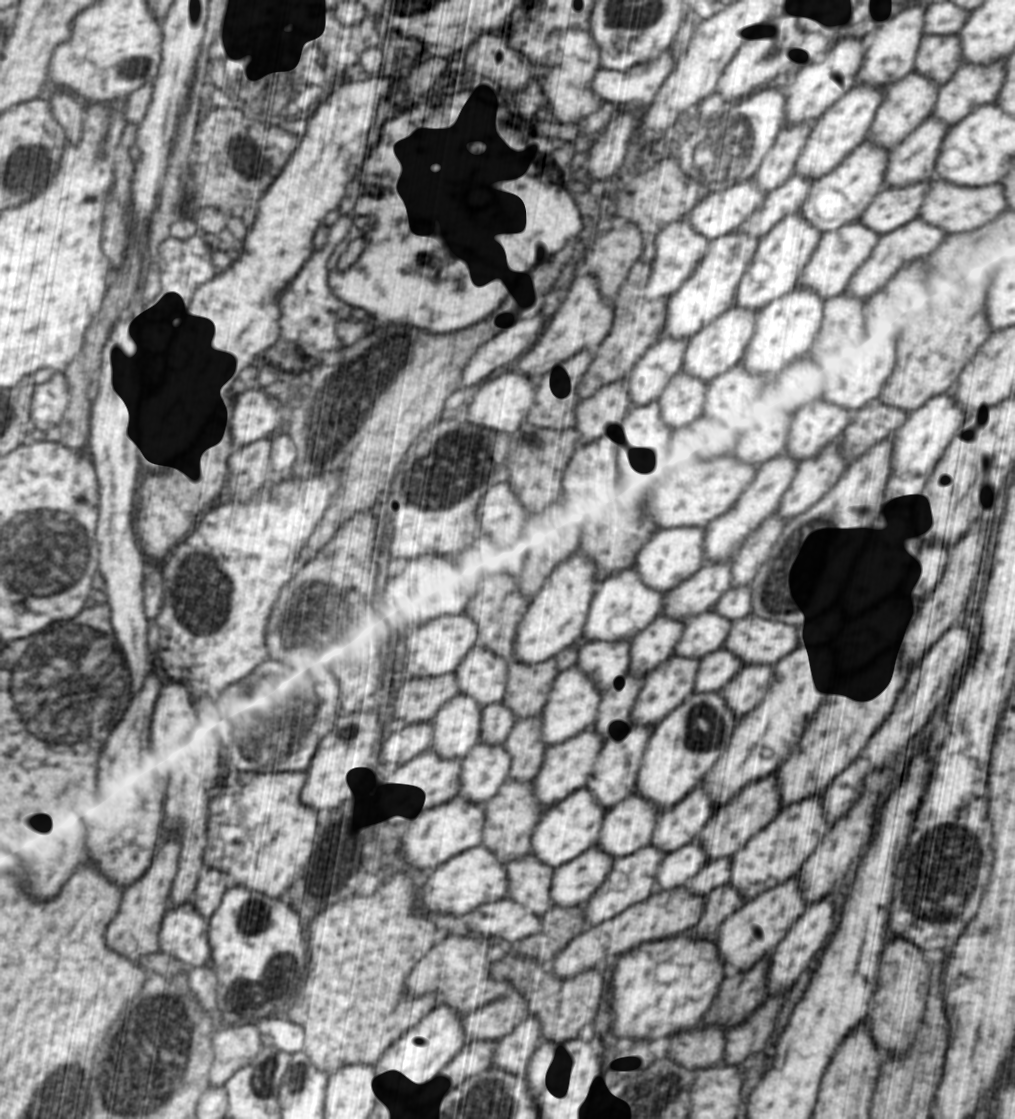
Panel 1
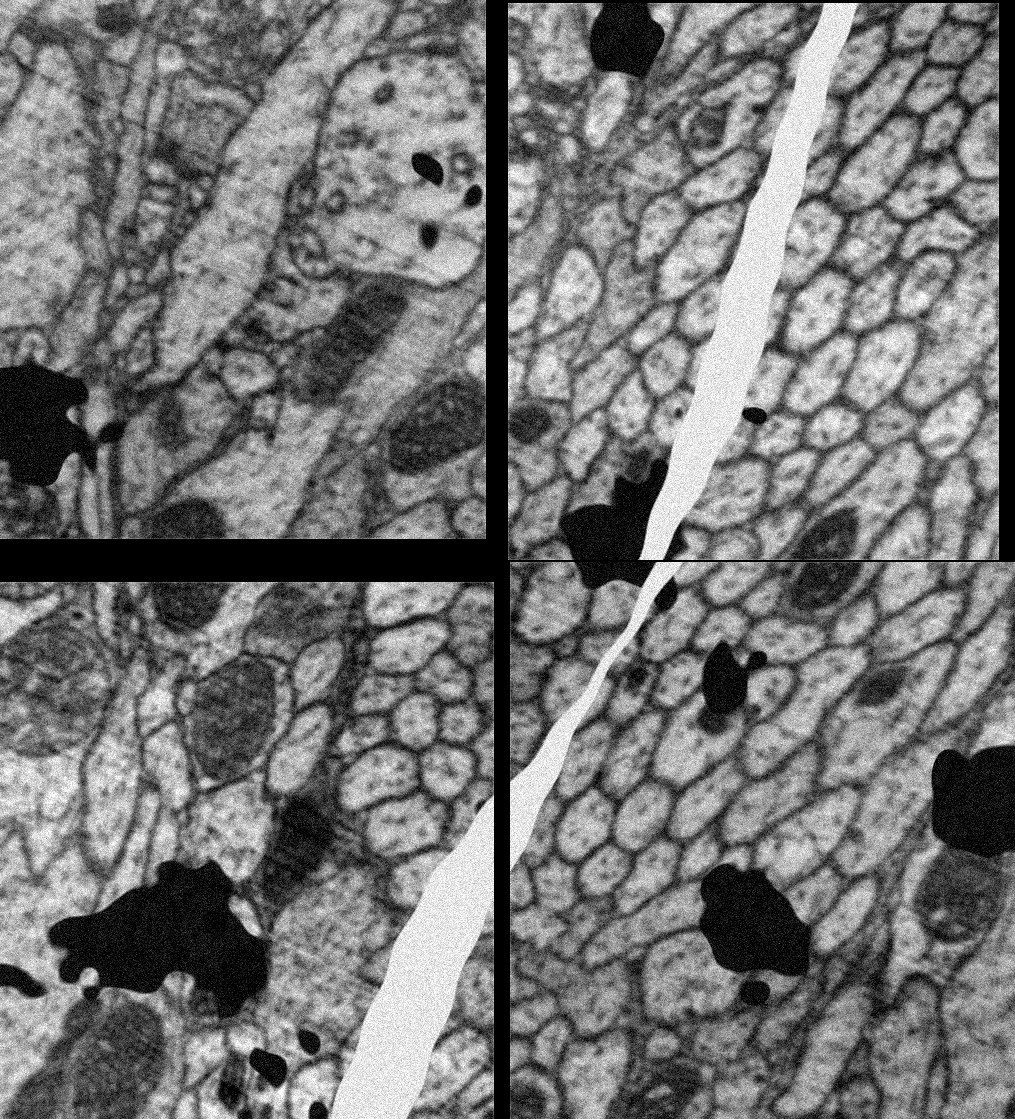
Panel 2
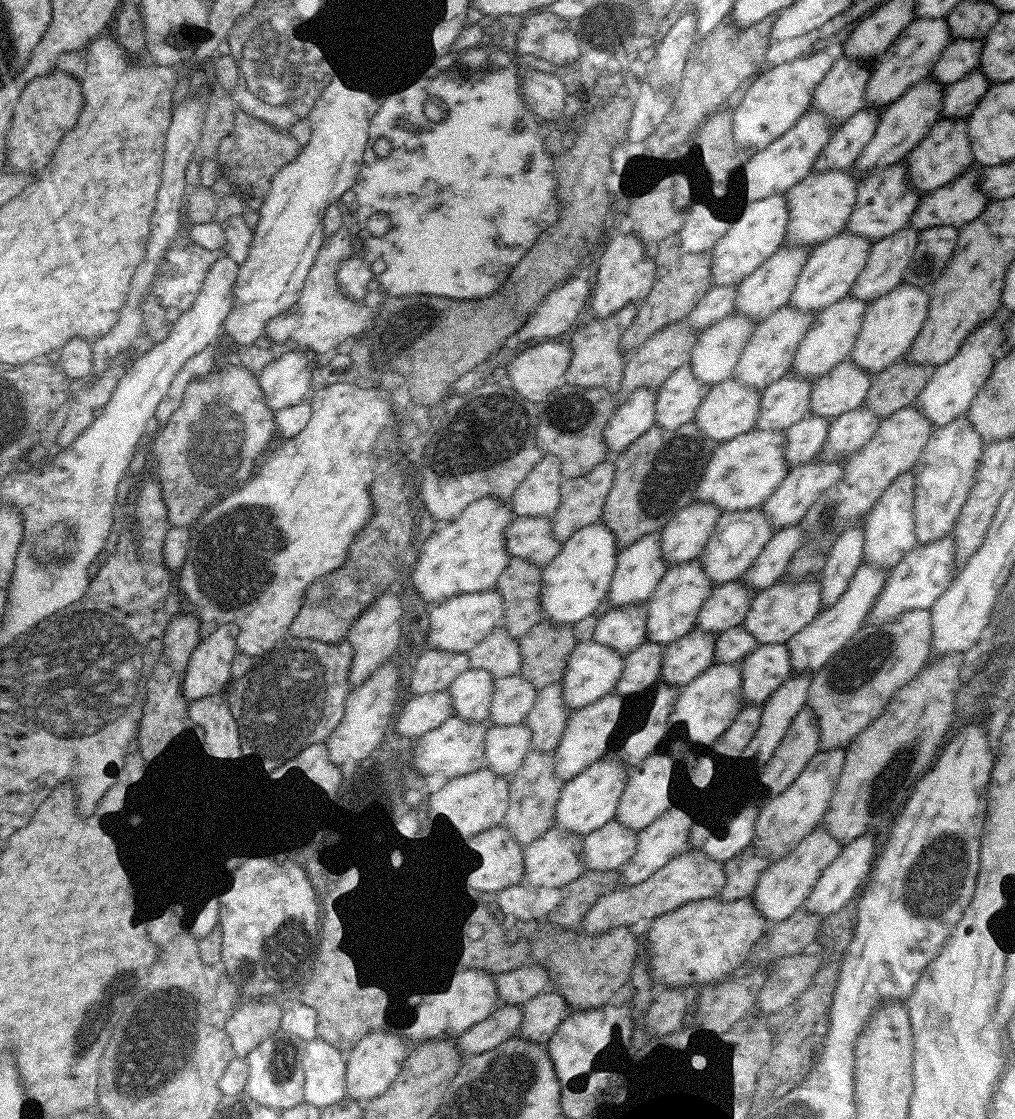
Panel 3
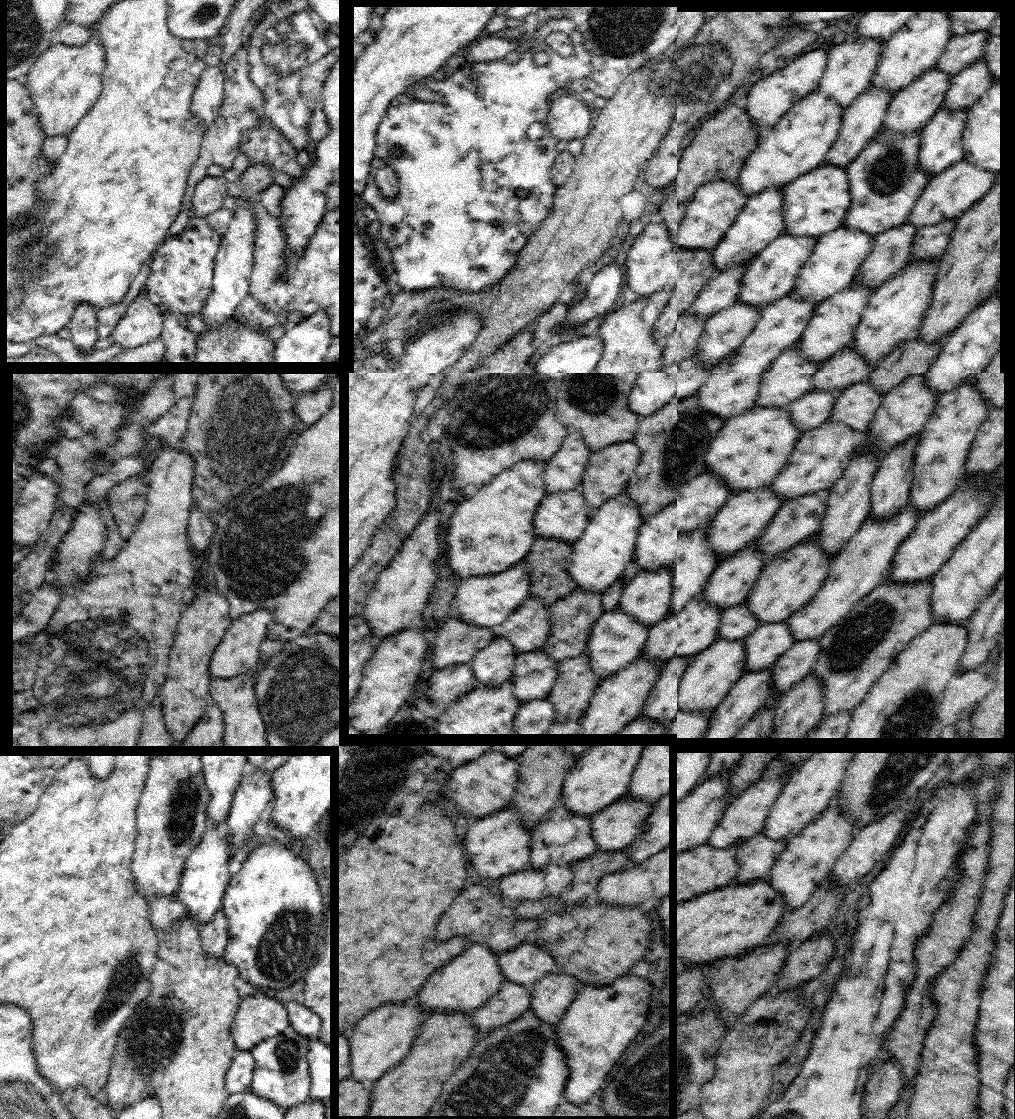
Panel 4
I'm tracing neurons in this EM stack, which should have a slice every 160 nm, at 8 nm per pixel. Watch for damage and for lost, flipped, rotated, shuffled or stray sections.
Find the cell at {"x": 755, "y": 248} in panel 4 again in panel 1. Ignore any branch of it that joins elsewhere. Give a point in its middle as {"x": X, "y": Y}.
{"x": 710, "y": 293}

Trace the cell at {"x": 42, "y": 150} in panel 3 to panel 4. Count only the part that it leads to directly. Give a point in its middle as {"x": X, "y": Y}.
{"x": 64, "y": 83}

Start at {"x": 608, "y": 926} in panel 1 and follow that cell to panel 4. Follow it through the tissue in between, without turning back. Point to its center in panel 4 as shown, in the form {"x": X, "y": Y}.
{"x": 700, "y": 870}

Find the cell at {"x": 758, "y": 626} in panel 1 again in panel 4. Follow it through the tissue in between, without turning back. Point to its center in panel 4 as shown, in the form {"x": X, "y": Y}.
{"x": 789, "y": 581}

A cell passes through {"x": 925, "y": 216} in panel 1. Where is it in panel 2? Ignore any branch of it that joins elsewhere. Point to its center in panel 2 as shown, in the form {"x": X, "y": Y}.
{"x": 981, "y": 202}

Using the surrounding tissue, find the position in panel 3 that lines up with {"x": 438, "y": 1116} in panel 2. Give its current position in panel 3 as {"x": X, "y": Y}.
{"x": 420, "y": 1080}

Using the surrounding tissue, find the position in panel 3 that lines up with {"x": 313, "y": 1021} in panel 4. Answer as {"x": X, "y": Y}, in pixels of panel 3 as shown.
{"x": 322, "y": 1011}

